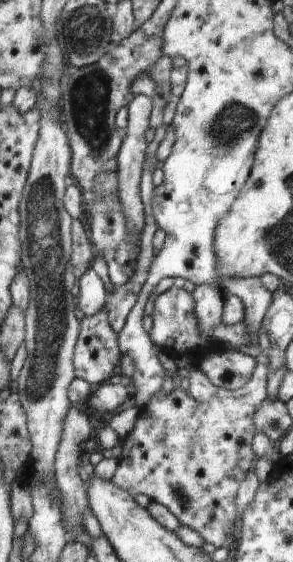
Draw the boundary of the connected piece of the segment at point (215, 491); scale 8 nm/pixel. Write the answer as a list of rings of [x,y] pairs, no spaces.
[[[268,352],[255,357],[255,368],[247,382],[238,389],[218,389],[208,401],[195,400],[184,388],[176,386],[170,393],[158,390],[140,408],[140,413],[132,431],[121,441],[122,453],[117,461],[117,469],[110,481],[125,492],[136,495],[142,493],[151,502],[162,504],[180,525],[185,525],[200,534],[200,537],[215,545],[225,546],[231,536],[237,513],[235,502],[238,488],[256,457],[253,450],[253,437],[257,432],[254,414],[257,407],[266,399],[267,375],[269,374]]]

